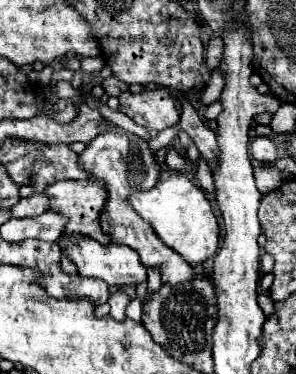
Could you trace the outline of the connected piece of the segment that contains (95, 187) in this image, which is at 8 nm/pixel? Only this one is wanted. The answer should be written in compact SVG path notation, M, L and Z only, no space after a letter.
M88 177L82 181L56 181L56 185L48 187L46 193L50 195L52 211L68 217L68 225L66 225L64 233L68 233L68 235L78 233L84 237L92 237L100 243L110 243L110 237L100 227L100 213L108 201L108 191L104 187L104 181L94 179L94 177Z

